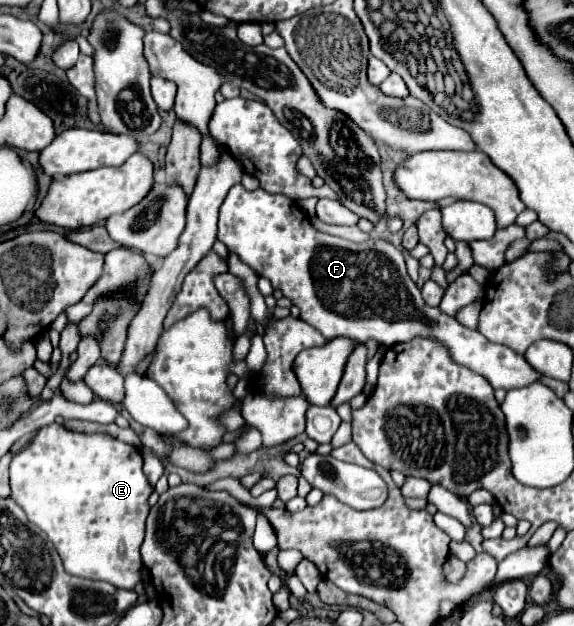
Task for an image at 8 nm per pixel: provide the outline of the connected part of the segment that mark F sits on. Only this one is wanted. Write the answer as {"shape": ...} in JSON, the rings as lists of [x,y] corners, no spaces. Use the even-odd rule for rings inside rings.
{"shape":[[[240,184],[232,186],[228,196],[220,206],[218,220],[218,240],[226,244],[230,252],[236,252],[244,264],[248,264],[258,276],[264,276],[272,282],[274,288],[280,288],[286,298],[290,298],[300,308],[300,318],[314,326],[324,338],[332,340],[338,336],[350,338],[354,342],[366,342],[370,338],[380,344],[392,346],[398,342],[408,342],[414,338],[432,338],[438,344],[444,344],[452,356],[452,360],[460,366],[474,370],[484,376],[494,388],[522,388],[538,380],[540,374],[532,370],[532,366],[524,360],[524,356],[516,354],[508,346],[488,342],[478,330],[470,330],[462,326],[456,318],[440,312],[438,306],[430,306],[424,302],[420,288],[410,280],[404,264],[404,256],[390,242],[380,238],[372,238],[370,242],[350,242],[338,236],[330,236],[318,232],[298,204],[286,196],[272,196],[262,188],[248,192]]]}

